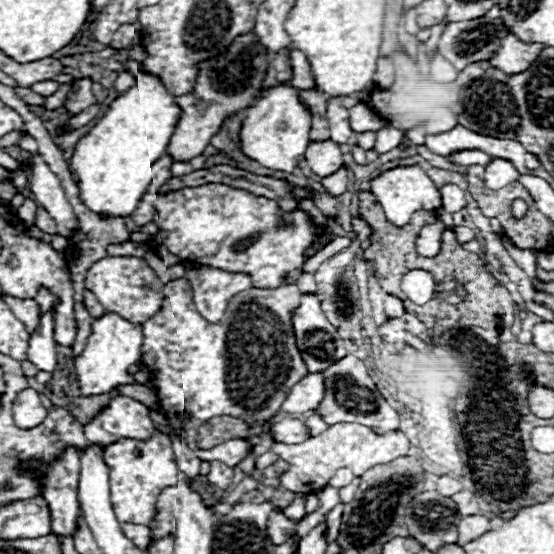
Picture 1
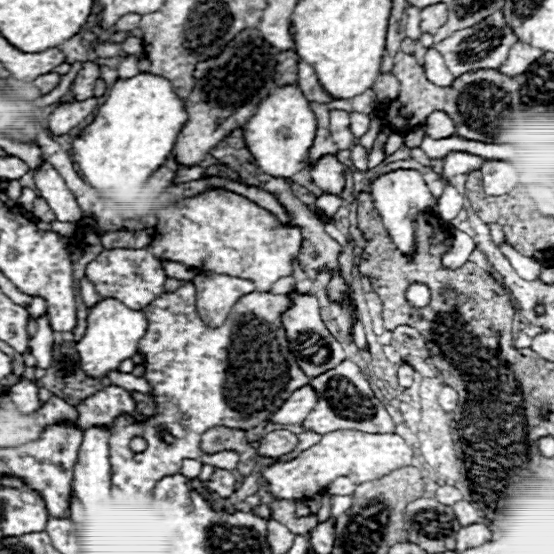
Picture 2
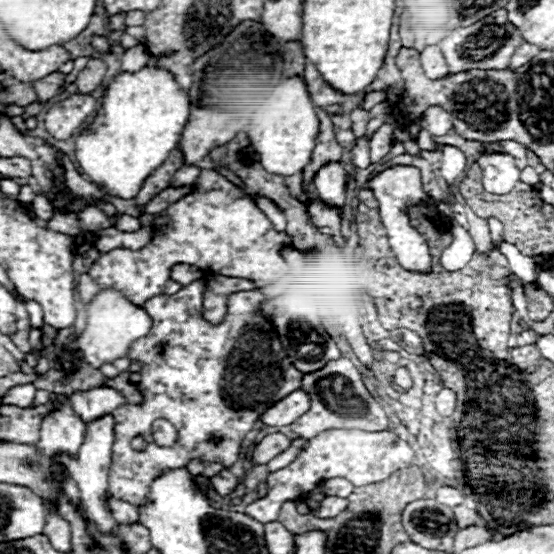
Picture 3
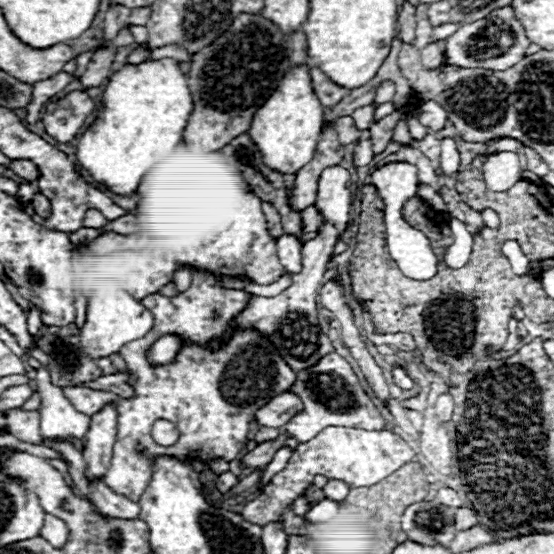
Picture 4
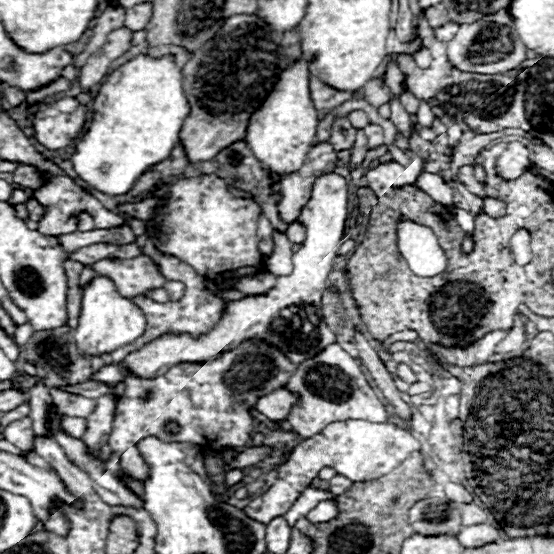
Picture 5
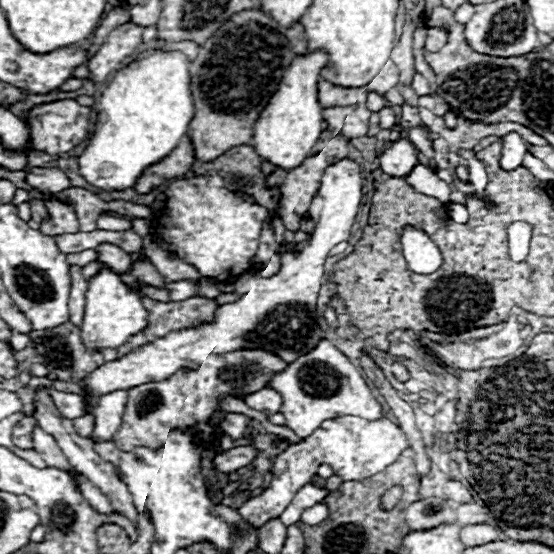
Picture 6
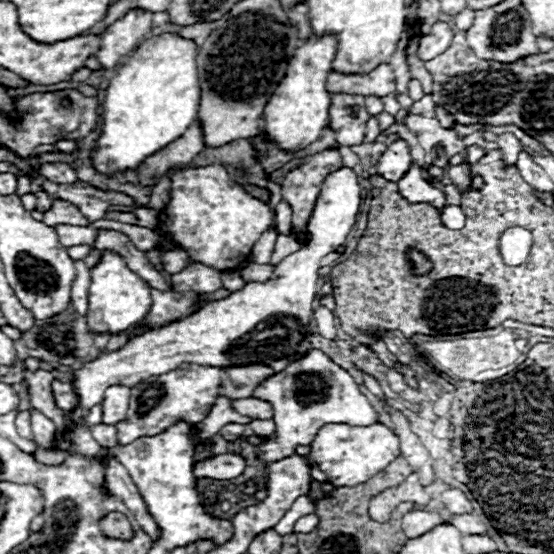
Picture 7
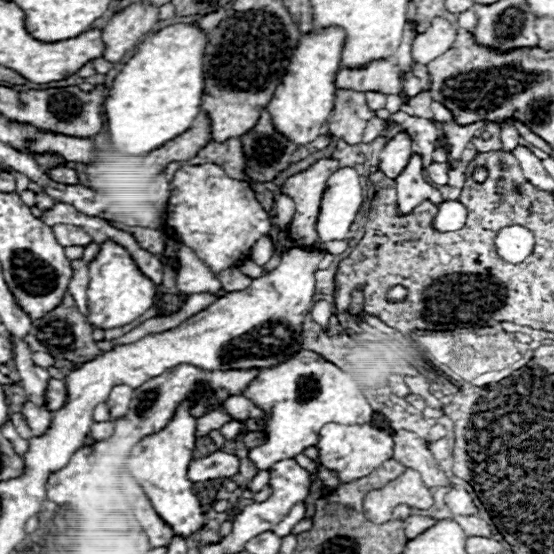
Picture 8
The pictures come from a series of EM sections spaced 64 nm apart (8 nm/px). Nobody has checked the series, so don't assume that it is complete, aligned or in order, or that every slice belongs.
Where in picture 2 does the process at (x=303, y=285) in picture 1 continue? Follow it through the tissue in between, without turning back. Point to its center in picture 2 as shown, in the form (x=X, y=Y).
(x=304, y=284)

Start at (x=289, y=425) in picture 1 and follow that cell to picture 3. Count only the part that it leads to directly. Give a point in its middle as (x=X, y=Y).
(x=267, y=450)

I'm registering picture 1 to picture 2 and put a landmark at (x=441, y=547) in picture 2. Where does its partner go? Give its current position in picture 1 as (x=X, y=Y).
(x=441, y=539)

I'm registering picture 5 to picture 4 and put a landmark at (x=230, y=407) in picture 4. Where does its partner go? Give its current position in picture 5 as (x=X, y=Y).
(x=237, y=401)

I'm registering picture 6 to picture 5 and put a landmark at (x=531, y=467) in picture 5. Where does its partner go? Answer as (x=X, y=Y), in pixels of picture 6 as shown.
(x=528, y=465)

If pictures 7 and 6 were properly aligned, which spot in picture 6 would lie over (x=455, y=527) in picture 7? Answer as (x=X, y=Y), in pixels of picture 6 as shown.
(x=459, y=519)

